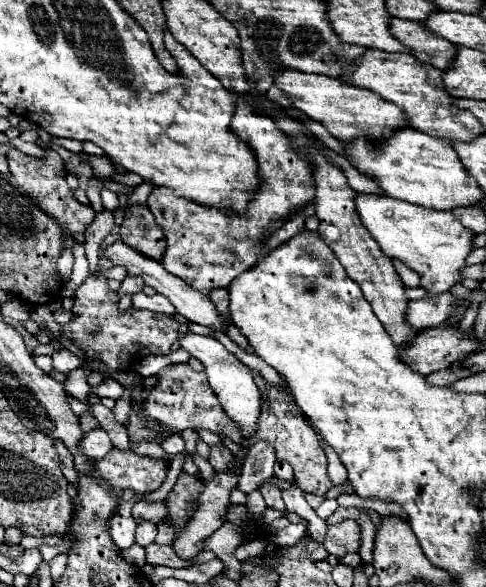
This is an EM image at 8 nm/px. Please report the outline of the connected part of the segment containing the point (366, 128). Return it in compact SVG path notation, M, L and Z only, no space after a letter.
M286 68L274 72L274 86L280 88L290 98L294 108L302 110L312 120L322 122L336 140L350 142L350 138L362 134L378 136L386 134L386 130L394 130L394 126L408 126L408 120L398 106L378 98L376 94L370 94L370 90L358 90L358 86L346 86L344 82L338 82L332 76L306 74L294 68Z

